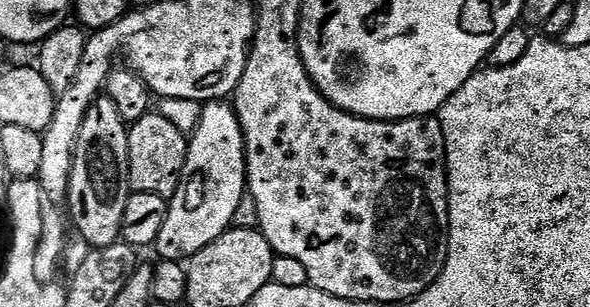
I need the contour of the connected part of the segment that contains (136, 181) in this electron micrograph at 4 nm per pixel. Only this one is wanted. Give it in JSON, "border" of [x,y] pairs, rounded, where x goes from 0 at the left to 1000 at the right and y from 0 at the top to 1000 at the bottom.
{"border":[[[251,368],[220,404],[215,443],[219,446],[219,590],[224,625],[259,629],[266,642],[288,655],[297,635],[297,619],[303,612],[303,580],[310,570],[310,541],[317,521],[319,443],[310,436],[307,420],[300,420],[292,394],[283,394],[268,368]]]}

